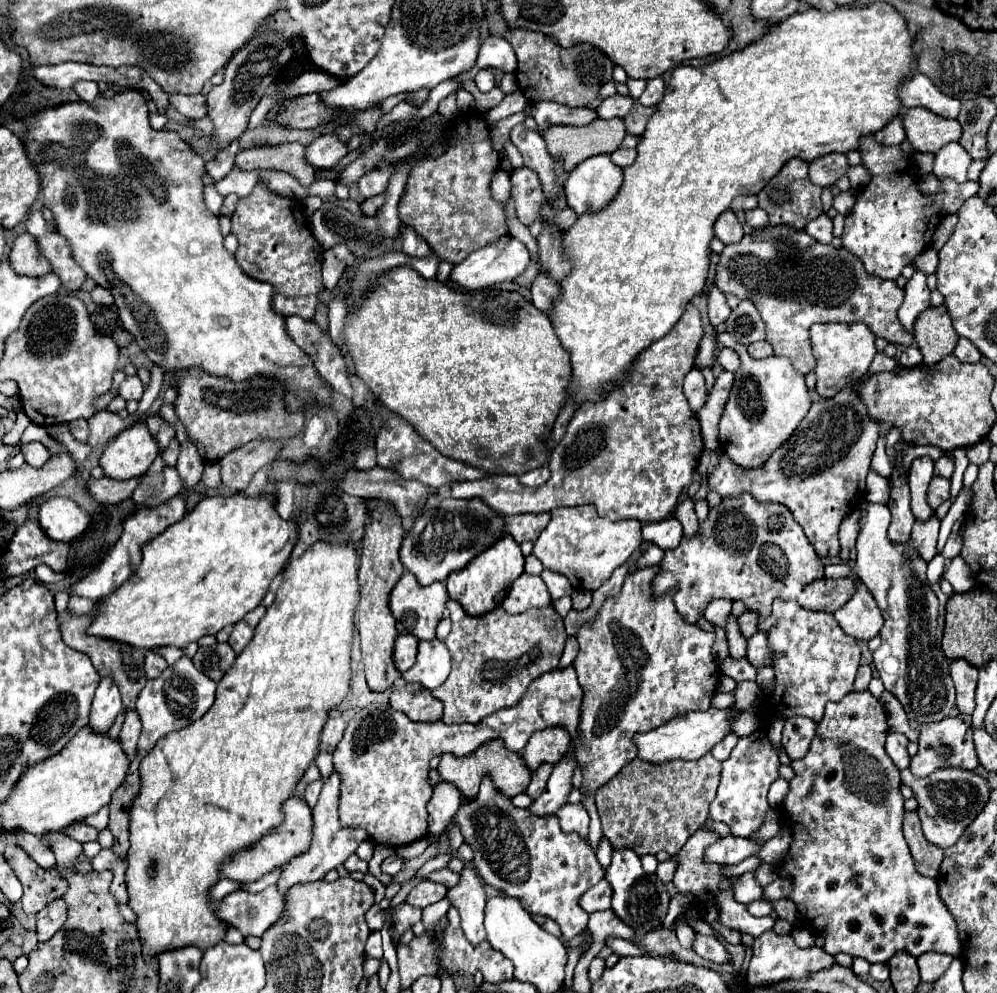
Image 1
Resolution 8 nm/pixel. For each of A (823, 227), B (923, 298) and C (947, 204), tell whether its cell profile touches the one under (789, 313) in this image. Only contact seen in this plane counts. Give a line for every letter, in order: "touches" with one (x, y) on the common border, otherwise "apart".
A: touches (815, 237)
B: touches (899, 317)
C: touches (864, 266)

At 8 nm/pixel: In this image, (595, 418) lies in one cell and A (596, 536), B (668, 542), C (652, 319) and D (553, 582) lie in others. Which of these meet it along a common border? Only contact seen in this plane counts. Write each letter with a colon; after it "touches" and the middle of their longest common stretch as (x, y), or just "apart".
A: touches (597, 513)
B: touches (657, 520)
C: touches (656, 340)
D: apart

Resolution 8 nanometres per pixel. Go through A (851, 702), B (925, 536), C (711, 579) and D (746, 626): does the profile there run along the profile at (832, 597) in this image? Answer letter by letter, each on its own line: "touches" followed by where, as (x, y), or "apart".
A: apart
B: apart
C: touches (807, 585)
D: apart

